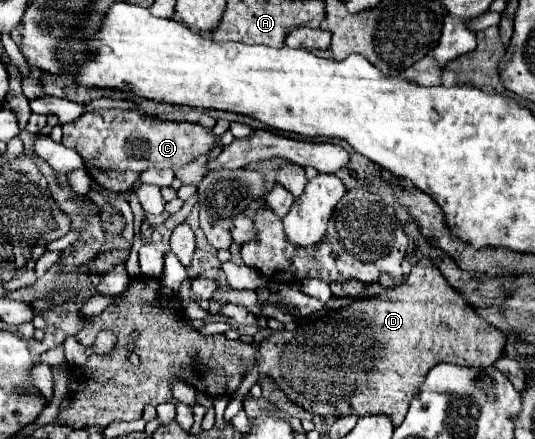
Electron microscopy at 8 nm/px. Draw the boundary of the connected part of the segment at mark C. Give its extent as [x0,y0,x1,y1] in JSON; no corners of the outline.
[62,109,216,193]

